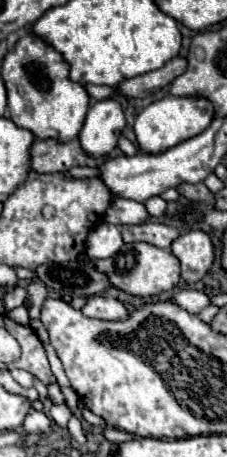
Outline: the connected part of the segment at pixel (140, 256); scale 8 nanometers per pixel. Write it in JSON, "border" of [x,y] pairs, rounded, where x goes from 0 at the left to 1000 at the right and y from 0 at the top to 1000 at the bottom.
{"border":[[[590,530],[590,534],[546,534],[502,560],[467,569],[414,569],[414,582],[476,604],[485,621],[555,643],[617,648],[617,652],[661,652],[696,648],[714,639],[758,635],[793,617],[793,578],[784,565],[749,547],[687,543],[643,530]]]}

